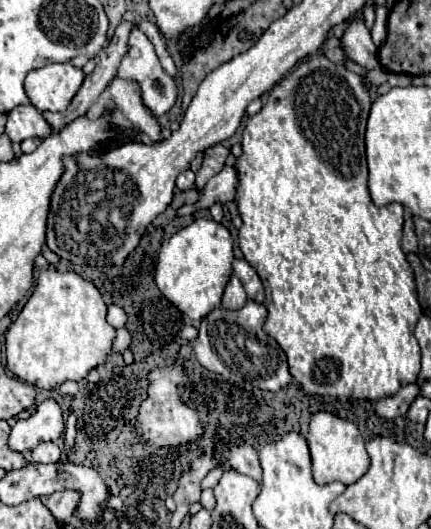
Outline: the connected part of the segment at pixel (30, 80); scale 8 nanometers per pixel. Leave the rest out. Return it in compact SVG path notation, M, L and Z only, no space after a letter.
M67 63L35 69L25 79L25 91L39 111L63 111L83 83L83 71Z

